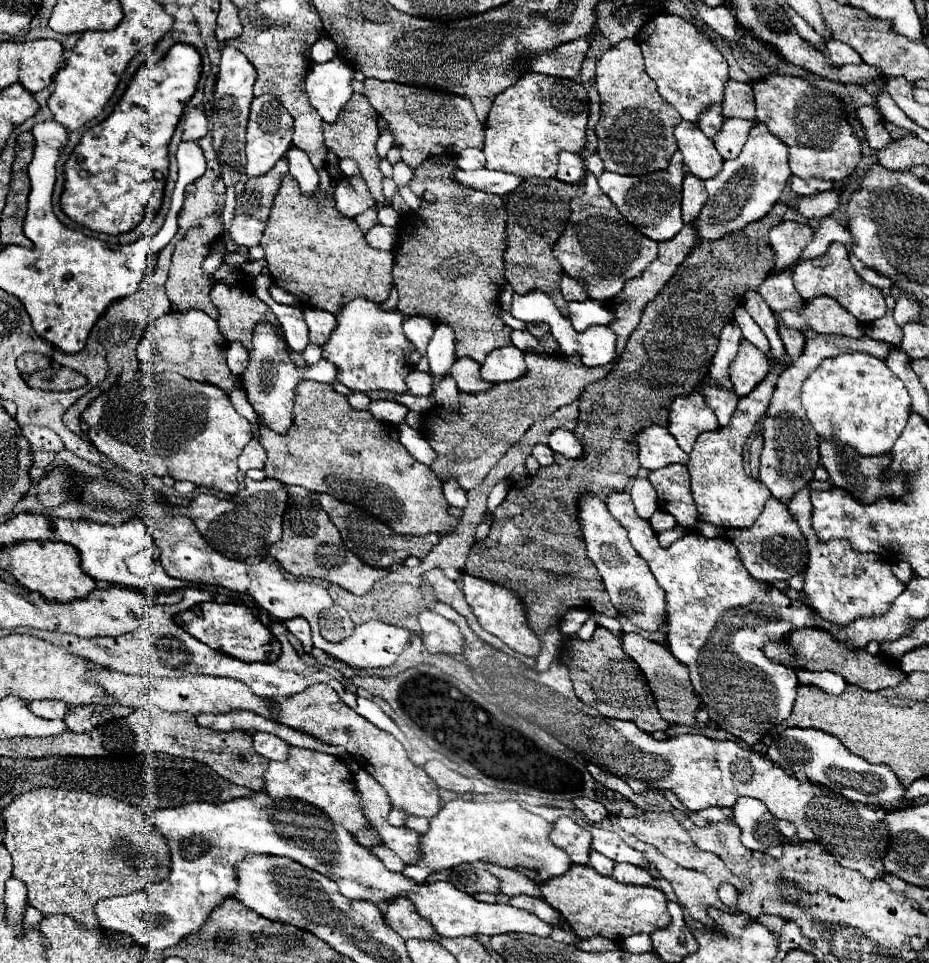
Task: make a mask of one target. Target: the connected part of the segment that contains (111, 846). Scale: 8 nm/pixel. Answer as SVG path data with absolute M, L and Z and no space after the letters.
M41 787L17 795L1 815L5 821L3 843L13 857L13 875L27 885L29 905L39 909L45 917L61 913L71 915L89 929L99 927L95 917L95 903L99 899L129 895L151 883L165 881L171 873L171 853L161 831L149 825L147 815L141 809L113 797L89 791Z

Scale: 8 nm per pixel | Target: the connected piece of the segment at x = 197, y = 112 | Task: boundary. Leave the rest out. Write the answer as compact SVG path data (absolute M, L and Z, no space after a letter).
M195 107L185 113L185 129L183 129L183 139L185 141L197 141L207 133L207 117L203 109Z

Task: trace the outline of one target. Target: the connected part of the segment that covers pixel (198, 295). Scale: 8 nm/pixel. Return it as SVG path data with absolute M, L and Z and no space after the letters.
M209 215L209 217L205 217L205 219L199 221L199 227L191 229L177 243L175 253L173 253L173 263L171 263L171 269L169 269L169 277L167 277L167 283L165 283L167 297L169 297L169 301L173 303L173 307L177 311L183 311L183 309L201 309L203 313L207 313L209 317L213 317L217 321L219 311L217 311L217 307L209 299L209 291L213 287L213 281L201 271L201 263L207 257L207 245L213 239L219 239L221 233L223 233L221 217L219 215Z

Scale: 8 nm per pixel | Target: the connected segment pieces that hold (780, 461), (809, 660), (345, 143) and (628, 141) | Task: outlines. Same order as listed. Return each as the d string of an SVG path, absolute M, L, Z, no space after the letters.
M805 329L803 333L805 337L805 349L801 353L801 357L797 361L791 361L791 365L787 365L783 369L783 373L779 375L769 411L765 415L763 421L763 437L765 437L765 445L761 451L761 483L767 485L767 489L771 491L771 495L779 501L789 501L797 491L805 489L807 483L813 479L813 471L819 465L819 437L817 433L813 433L813 427L809 425L809 419L805 417L805 409L801 405L801 385L803 381L809 377L809 373L827 357L837 357L841 353L869 353L873 357L885 359L887 351L889 351L889 343L883 341L875 341L867 335L859 337L859 339L851 339L851 337L841 337L841 335L821 335L821 333L813 333L813 329Z
M799 629L789 635L791 645L797 653L797 663L793 669L809 669L809 671L833 671L845 677L847 683L853 683L867 691L879 691L885 687L897 687L905 681L905 673L899 669L899 663L885 655L869 655L865 649L849 649L845 643L831 637L831 633L823 629Z
M353 93L353 97L347 101L347 105L341 109L339 117L335 123L323 123L323 135L325 135L325 145L329 151L333 151L337 157L351 157L357 161L361 175L365 183L369 185L373 197L377 203L385 203L383 195L383 173L379 169L379 157L375 151L375 143L379 137L377 131L377 111L371 107L365 95Z
M625 39L601 55L597 61L597 91L601 97L601 119L595 125L595 135L599 139L597 153L603 159L605 169L619 175L645 175L667 169L673 153L677 151L673 129L679 125L681 115L657 93L657 85L653 85L653 79L645 73L643 55L635 41Z

